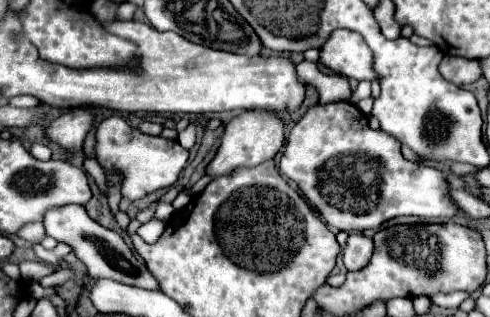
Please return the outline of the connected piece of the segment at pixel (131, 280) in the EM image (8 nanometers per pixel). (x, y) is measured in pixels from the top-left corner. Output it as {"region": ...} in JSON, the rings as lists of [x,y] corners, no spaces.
{"region":[[[70,204],[70,206],[48,210],[46,216],[44,216],[44,228],[46,228],[48,236],[52,236],[58,242],[68,244],[74,250],[74,254],[86,264],[88,274],[90,274],[92,280],[110,278],[110,280],[130,284],[130,286],[138,286],[138,288],[146,288],[146,290],[158,290],[160,288],[158,280],[146,270],[146,264],[140,262],[132,254],[132,250],[126,246],[122,236],[118,232],[108,230],[108,228],[100,226],[98,222],[94,222],[86,214],[84,206]]]}

